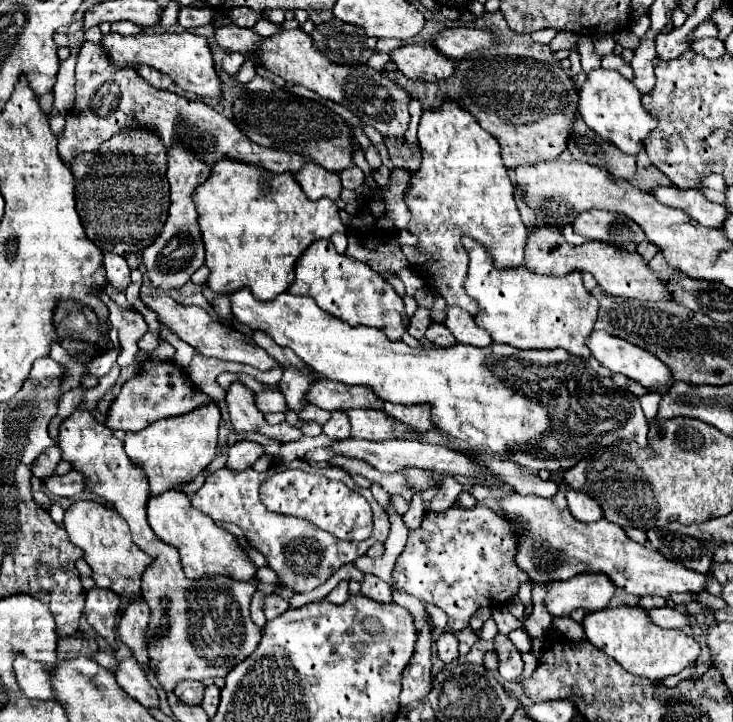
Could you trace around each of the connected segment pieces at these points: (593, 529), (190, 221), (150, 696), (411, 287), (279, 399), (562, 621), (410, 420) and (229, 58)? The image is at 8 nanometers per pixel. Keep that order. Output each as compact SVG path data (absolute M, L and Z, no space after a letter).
M563 482L559 487L553 500L521 494L513 494L501 500L505 518L521 524L521 548L517 552L517 566L525 568L525 572L533 576L533 582L567 580L583 572L605 572L613 578L613 584L617 588L635 596L669 598L673 592L699 594L705 590L709 574L701 574L681 564L665 560L657 550L651 550L627 538L619 524L613 524L605 518L591 524L575 520L565 500L569 486Z
M175 140L167 150L167 166L169 166L167 180L171 186L169 218L161 236L157 236L155 244L145 248L145 252L141 254L149 280L163 290L183 286L205 264L205 248L201 240L201 228L197 222L199 214L195 210L191 194L193 194L193 188L197 188L197 184L203 184L209 178L209 170L211 170L211 166L205 160L201 160L199 154L191 152L179 140Z
M127 656L125 660L121 660L117 664L115 670L115 678L119 682L119 686L137 702L141 702L143 706L159 706L159 698L157 698L157 690L149 684L149 680L145 678L143 670L137 666L137 660L133 656Z
M403 269L399 272L395 272L394 274L402 280L405 285L405 291L409 296L413 296L416 290L424 286L423 279L410 269Z
M261 390L261 392L255 392L255 402L259 406L259 410L263 414L269 414L269 412L285 412L287 410L287 404L285 404L285 398L281 392L277 390Z
M561 616L561 618L553 618L551 626L555 630L559 630L561 634L565 634L569 640L573 642L579 642L579 640L585 640L585 634L583 634L583 628L579 622L575 622L573 618L569 616Z
M385 402L383 408L397 420L417 428L419 432L427 432L433 428L431 422L431 406L429 404L413 404L413 406L405 406L405 404L389 404Z
M229 52L223 60L223 70L229 72L229 74L237 74L241 64L245 62L245 54L239 54L239 52Z

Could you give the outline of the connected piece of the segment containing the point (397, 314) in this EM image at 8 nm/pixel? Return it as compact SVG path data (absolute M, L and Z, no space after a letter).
M329 240L313 242L295 264L295 282L289 286L291 294L311 296L325 312L349 322L379 328L391 340L401 340L409 328L405 304L401 296L377 274L369 264L359 262L347 254L339 254Z

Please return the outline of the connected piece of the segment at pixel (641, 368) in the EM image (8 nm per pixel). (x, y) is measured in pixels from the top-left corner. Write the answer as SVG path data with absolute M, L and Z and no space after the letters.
M595 330L595 332L591 332L591 336L587 340L587 346L591 350L591 356L597 358L605 368L609 368L611 372L619 372L619 374L639 382L643 388L647 388L651 392L661 392L663 388L667 388L675 382L671 370L665 368L665 364L661 360L657 360L653 354L649 354L643 348L637 348L635 344L629 344L629 342L617 338L617 336Z

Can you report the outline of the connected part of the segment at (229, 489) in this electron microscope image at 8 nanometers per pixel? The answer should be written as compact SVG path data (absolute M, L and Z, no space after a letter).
M299 460L299 464L295 464L295 466L315 472L315 474L323 474L333 480L341 480L347 486L361 492L373 508L373 520L375 520L373 534L363 542L343 542L343 540L331 536L329 532L317 528L309 520L269 512L259 500L259 486L265 482L265 478L269 474L275 472L277 464L271 466L271 470L267 470L267 472L255 472L253 468L249 468L249 472L235 474L235 472L229 472L227 468L221 468L213 476L209 476L195 494L191 494L191 504L195 508L199 508L203 514L211 516L213 520L237 524L243 530L247 542L253 548L257 548L259 552L263 552L263 556L267 558L267 566L277 572L277 578L279 578L277 588L289 588L295 594L303 594L303 592L311 592L317 586L321 586L333 574L333 570L337 570L339 566L363 556L375 542L385 542L389 536L389 516L379 506L379 502L371 496L371 490L355 486L355 482L349 478L349 474L345 470L335 468L335 466L333 468L311 468L303 460Z

